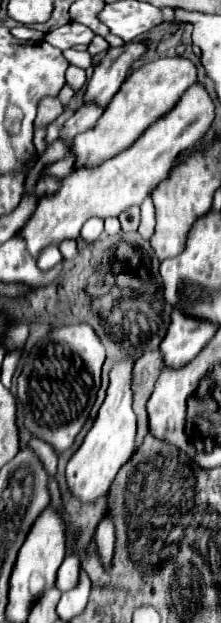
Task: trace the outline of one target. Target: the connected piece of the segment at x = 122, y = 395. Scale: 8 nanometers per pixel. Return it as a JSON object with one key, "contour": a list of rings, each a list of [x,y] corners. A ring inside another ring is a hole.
{"contour":[[[132,360],[116,362],[110,370],[110,386],[104,404],[98,410],[98,416],[84,438],[82,446],[74,452],[74,456],[66,464],[66,482],[68,490],[86,504],[96,502],[98,498],[108,494],[108,488],[116,476],[116,472],[130,460],[134,452],[134,436],[136,436],[136,416],[132,410]]]}

